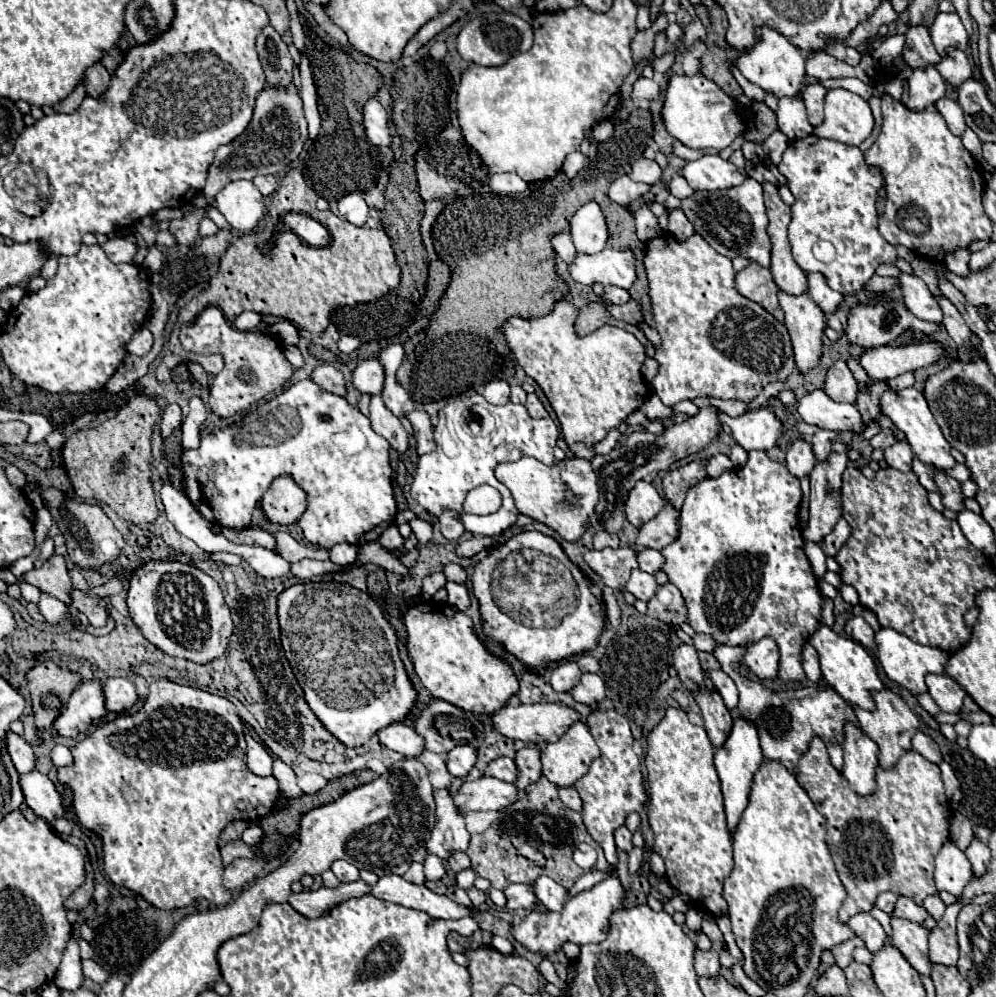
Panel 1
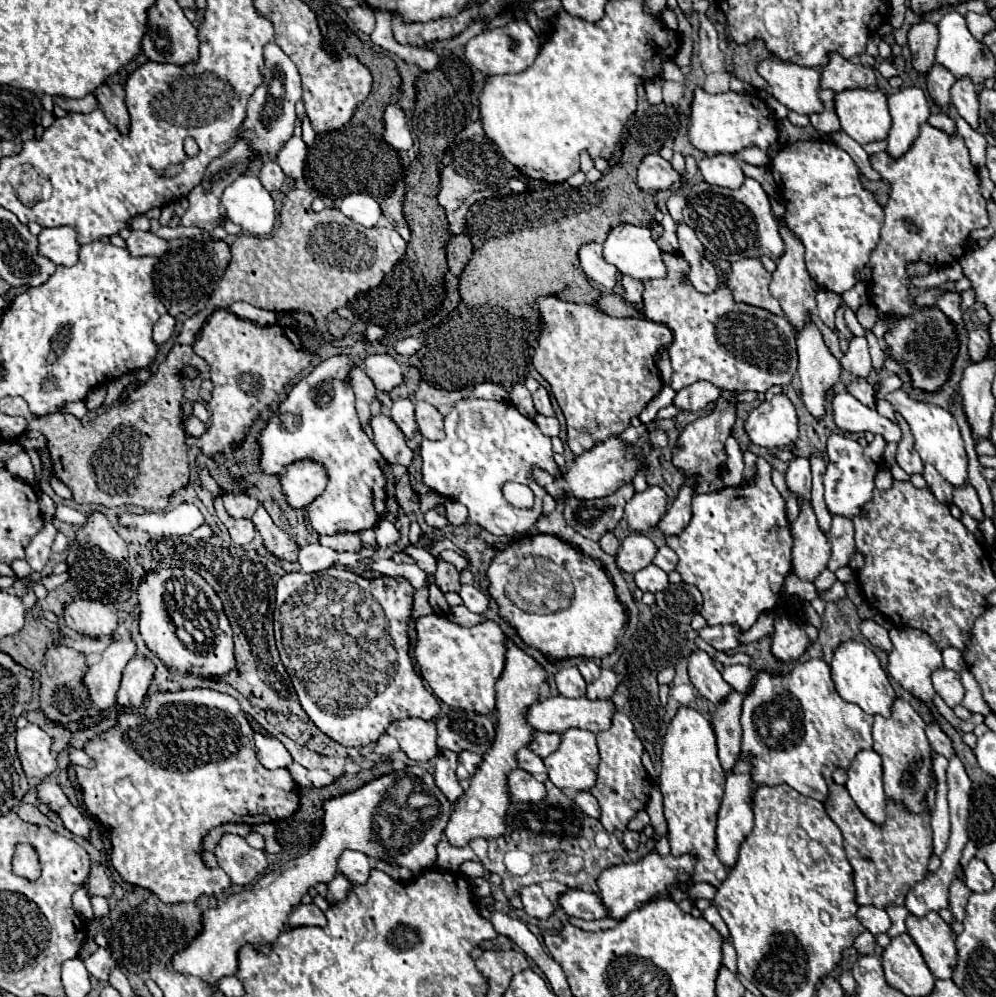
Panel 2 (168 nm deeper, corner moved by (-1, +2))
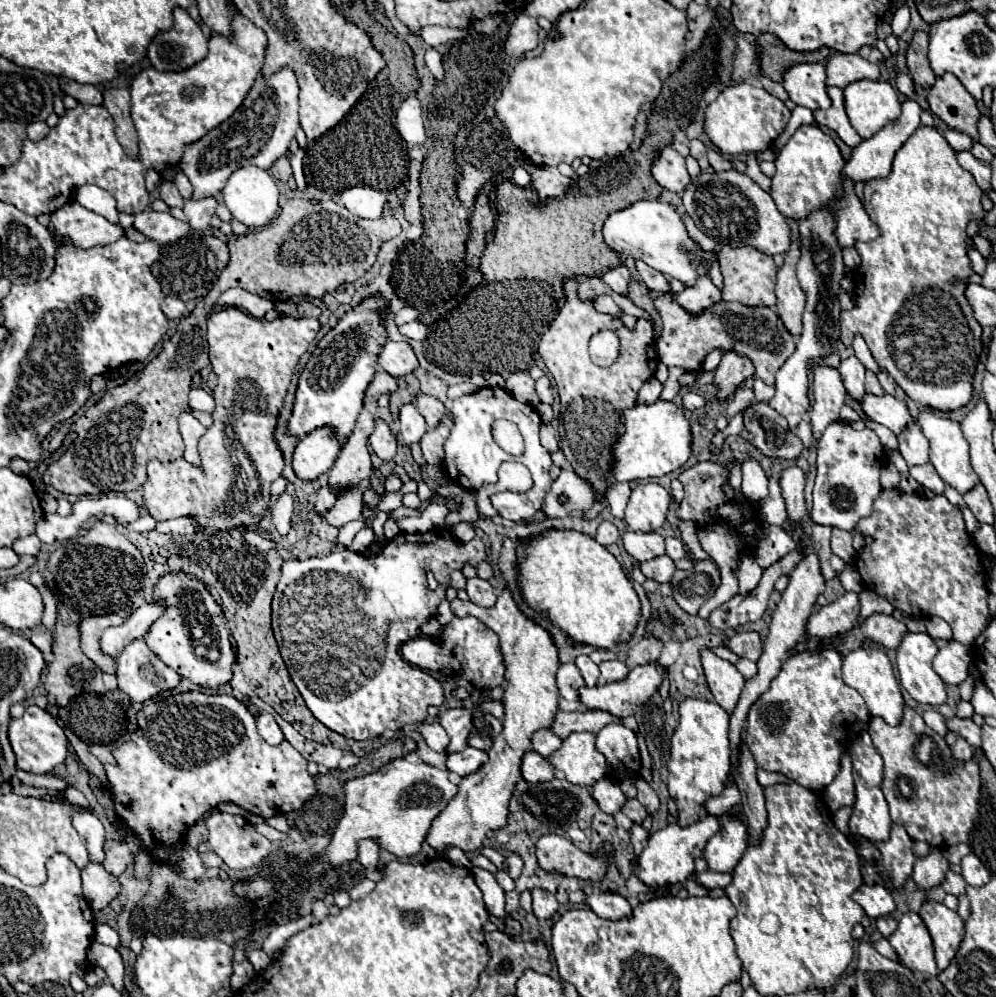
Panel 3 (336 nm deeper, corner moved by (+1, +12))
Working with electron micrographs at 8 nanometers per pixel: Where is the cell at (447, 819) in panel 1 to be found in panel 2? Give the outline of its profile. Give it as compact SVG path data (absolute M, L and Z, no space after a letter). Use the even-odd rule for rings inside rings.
M440 751L438 753L438 763L436 763L436 769L434 769L434 781L436 781L436 787L446 795L446 799L456 805L458 799L464 795L464 789L460 787L458 783L458 777L456 777L456 759L458 755L454 751Z

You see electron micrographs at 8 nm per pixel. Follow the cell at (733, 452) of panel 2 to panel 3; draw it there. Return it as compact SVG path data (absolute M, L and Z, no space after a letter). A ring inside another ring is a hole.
M742 385L742 387L736 391L734 401L728 405L728 417L734 417L734 415L740 413L744 407L748 407L748 403L752 403L752 399L754 399L754 391Z

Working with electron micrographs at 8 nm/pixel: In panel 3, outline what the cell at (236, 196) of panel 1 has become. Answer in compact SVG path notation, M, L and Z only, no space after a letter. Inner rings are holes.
M246 165L244 169L238 169L236 173L232 173L232 177L228 179L228 185L222 189L222 197L232 217L252 229L264 227L278 211L278 187L274 177L268 171L254 165Z

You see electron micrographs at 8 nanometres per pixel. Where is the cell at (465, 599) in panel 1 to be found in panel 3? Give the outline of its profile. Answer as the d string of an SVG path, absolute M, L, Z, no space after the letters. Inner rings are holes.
M480 577L468 579L466 593L470 595L470 601L476 603L476 605L480 605L480 607L492 607L496 603L496 591L494 591L494 587L488 581L480 579Z

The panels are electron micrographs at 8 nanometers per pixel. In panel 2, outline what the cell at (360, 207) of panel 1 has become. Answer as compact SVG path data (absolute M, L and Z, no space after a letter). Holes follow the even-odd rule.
M366 193L346 195L340 201L340 211L346 217L350 217L354 223L360 223L364 227L374 227L382 217L382 211L380 211L380 205L376 203L376 199Z

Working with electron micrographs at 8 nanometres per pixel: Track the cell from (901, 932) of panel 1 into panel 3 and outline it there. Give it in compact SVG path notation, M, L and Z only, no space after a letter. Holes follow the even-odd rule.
M924 901L922 909L918 911L924 919L936 951L936 963L938 969L946 969L950 961L954 959L962 939L964 939L964 921L960 915L952 909L948 909L944 903L930 903Z

